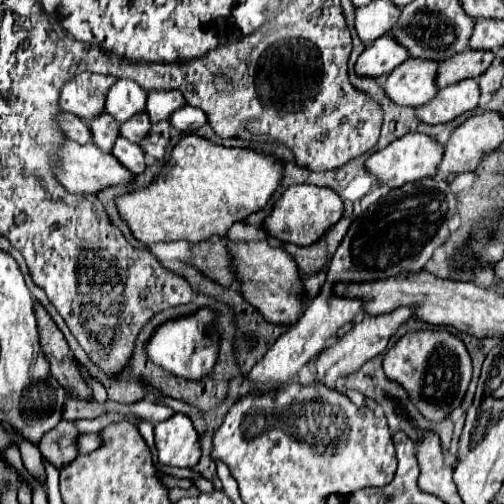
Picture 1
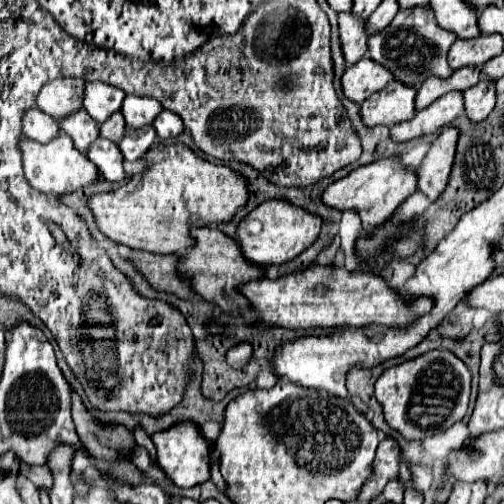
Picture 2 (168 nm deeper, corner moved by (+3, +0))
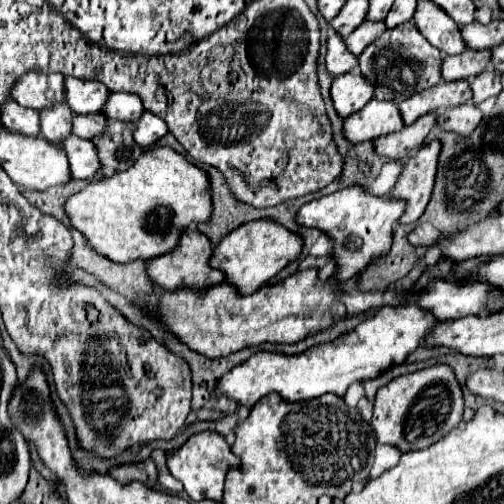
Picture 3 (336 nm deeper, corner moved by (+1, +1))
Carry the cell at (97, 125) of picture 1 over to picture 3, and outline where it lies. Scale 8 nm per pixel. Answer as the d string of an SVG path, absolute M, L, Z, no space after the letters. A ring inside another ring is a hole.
M57 104L53 108L45 108L41 114L41 136L45 136L53 144L61 144L65 138L73 134L71 122L75 112L67 104Z

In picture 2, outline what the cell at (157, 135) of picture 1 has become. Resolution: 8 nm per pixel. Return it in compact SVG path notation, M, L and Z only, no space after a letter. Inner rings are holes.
M145 125L139 129L127 127L123 141L119 141L117 147L121 149L125 161L135 161L147 153L147 149L153 145L153 141L155 141L155 131L151 125Z

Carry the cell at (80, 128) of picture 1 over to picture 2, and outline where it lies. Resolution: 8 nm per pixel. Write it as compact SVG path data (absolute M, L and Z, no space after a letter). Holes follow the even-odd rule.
M37 107L29 109L23 115L23 125L21 125L21 133L27 139L39 141L39 143L47 143L51 141L55 135L59 135L59 121L55 121L53 117L45 115L43 111L39 111Z

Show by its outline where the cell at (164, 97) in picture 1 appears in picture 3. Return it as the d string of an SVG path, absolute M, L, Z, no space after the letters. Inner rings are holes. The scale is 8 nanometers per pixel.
M111 94L109 104L101 110L107 118L113 120L123 120L123 122L137 122L141 114L145 112L143 102L137 94Z

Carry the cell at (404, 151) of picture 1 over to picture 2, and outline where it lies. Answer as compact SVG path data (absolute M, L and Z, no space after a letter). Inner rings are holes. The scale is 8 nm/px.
M391 157L391 159L383 159L383 161L375 161L371 165L359 167L355 171L351 171L347 177L335 181L333 185L329 185L325 189L325 193L321 195L321 201L327 207L339 209L339 211L355 209L357 215L361 217L363 233L365 235L371 235L415 191L417 191L417 177L415 177L415 173L405 171L399 165L399 157Z

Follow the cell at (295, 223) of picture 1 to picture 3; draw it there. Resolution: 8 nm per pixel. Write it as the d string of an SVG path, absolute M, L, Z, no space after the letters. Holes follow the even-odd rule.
M271 218L251 220L231 230L213 252L213 268L225 272L229 284L237 284L241 292L255 292L261 284L269 282L281 268L297 260L303 250L303 238Z

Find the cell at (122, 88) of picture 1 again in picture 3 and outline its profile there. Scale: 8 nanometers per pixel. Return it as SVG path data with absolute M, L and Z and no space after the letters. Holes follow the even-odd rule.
M67 78L67 106L75 114L97 114L107 104L111 90L97 80L81 80L81 78Z

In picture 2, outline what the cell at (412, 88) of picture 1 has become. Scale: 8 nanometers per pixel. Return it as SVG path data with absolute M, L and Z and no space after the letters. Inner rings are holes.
M391 81L381 93L373 93L365 103L361 103L359 115L367 127L391 127L399 121L407 121L415 115L415 93L415 87Z

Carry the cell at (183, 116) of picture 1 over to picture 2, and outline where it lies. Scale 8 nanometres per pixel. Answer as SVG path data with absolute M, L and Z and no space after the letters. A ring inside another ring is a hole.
M161 111L153 121L153 129L161 139L173 139L183 133L183 121L171 111Z

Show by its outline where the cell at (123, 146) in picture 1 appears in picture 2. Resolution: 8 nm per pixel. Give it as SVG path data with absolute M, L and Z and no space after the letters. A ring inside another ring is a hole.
M93 141L91 149L87 149L87 159L99 169L99 177L105 181L121 181L125 177L121 151L111 141Z

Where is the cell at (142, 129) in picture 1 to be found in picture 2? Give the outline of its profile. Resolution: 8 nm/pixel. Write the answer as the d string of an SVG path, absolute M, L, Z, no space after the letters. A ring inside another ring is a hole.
M113 113L105 123L99 125L99 137L105 137L113 143L121 141L123 135L125 135L125 121L121 113Z

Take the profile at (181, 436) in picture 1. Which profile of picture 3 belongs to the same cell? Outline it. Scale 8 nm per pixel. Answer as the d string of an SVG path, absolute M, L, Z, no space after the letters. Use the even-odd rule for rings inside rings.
M217 432L193 434L193 436L187 438L187 442L181 448L167 454L169 472L183 484L183 488L189 494L191 500L203 500L203 498L221 500L225 472L231 466L239 466L239 458L231 452L225 438Z

